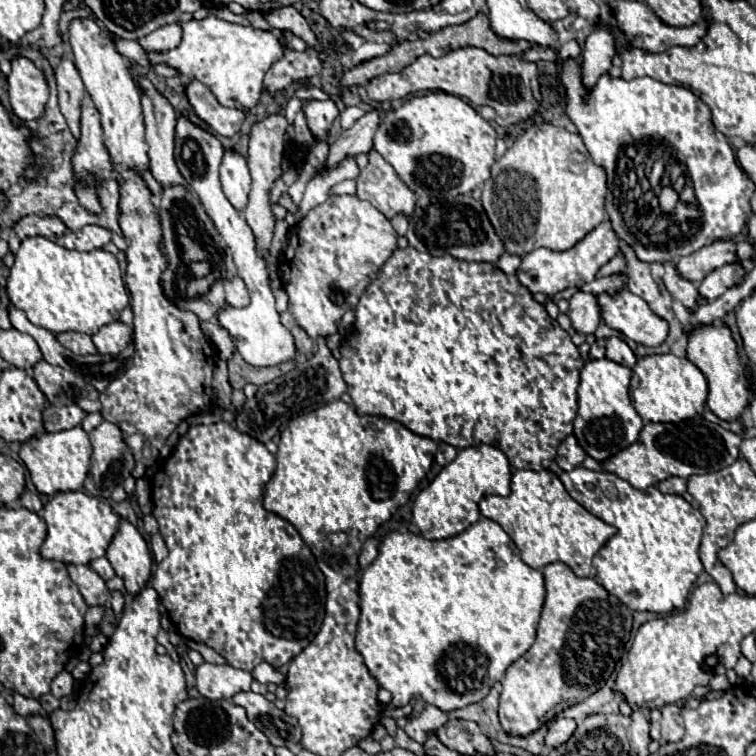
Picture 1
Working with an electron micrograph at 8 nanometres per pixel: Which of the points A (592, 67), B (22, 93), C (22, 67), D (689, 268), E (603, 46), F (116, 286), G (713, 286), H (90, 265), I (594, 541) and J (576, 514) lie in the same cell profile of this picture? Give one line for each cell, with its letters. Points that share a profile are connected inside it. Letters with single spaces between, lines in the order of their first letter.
A E
B C
D
F H
G
I J

